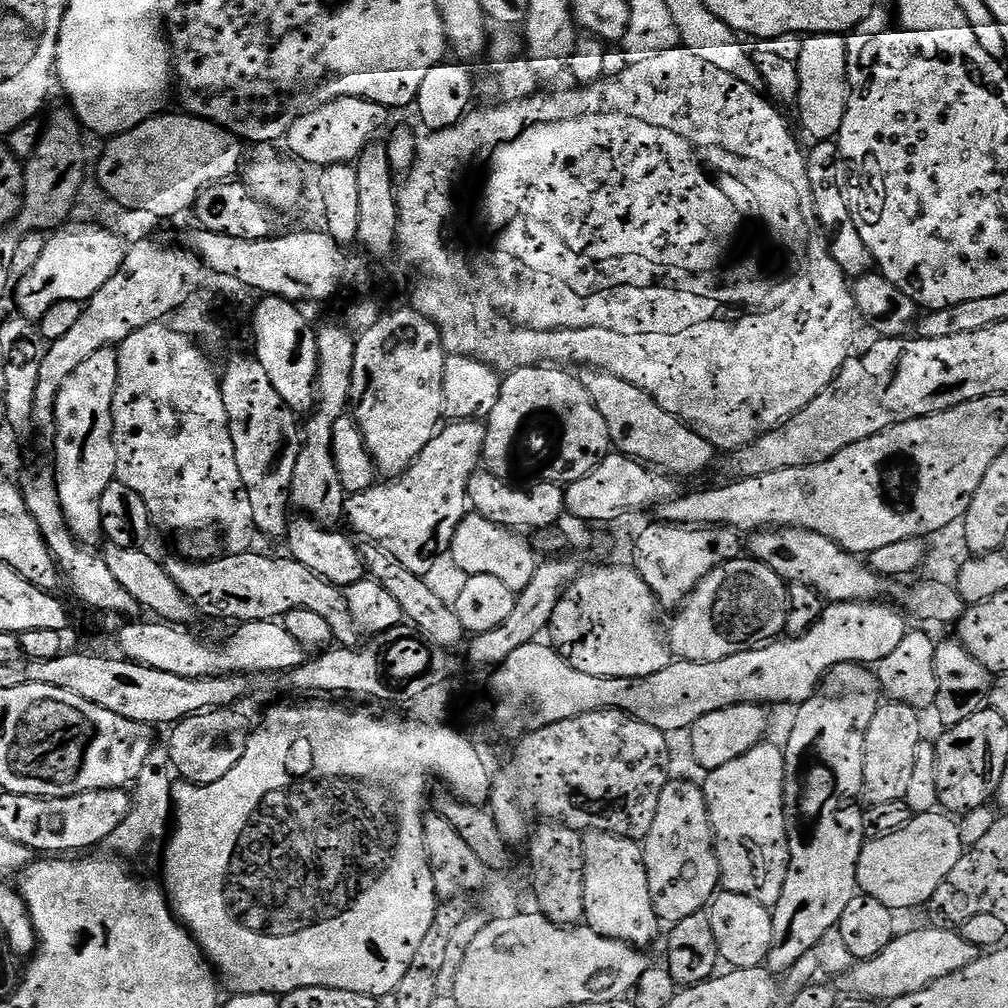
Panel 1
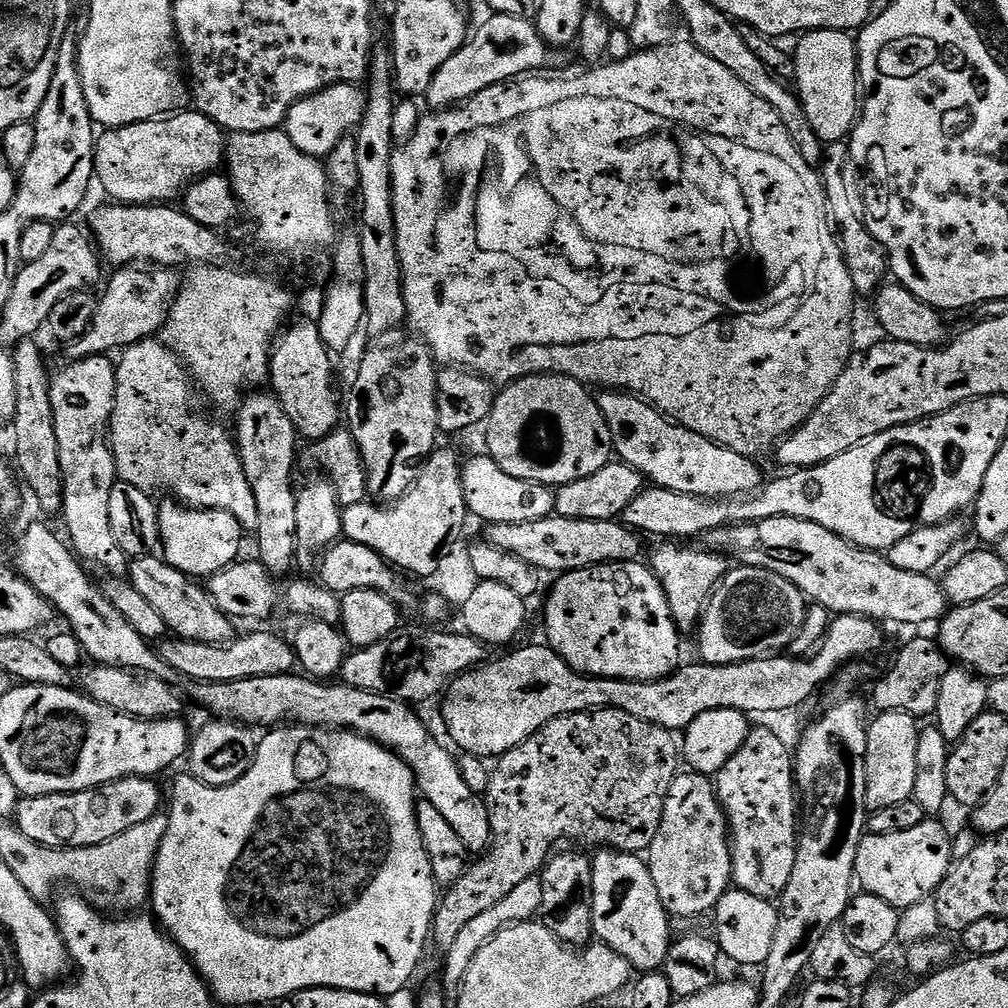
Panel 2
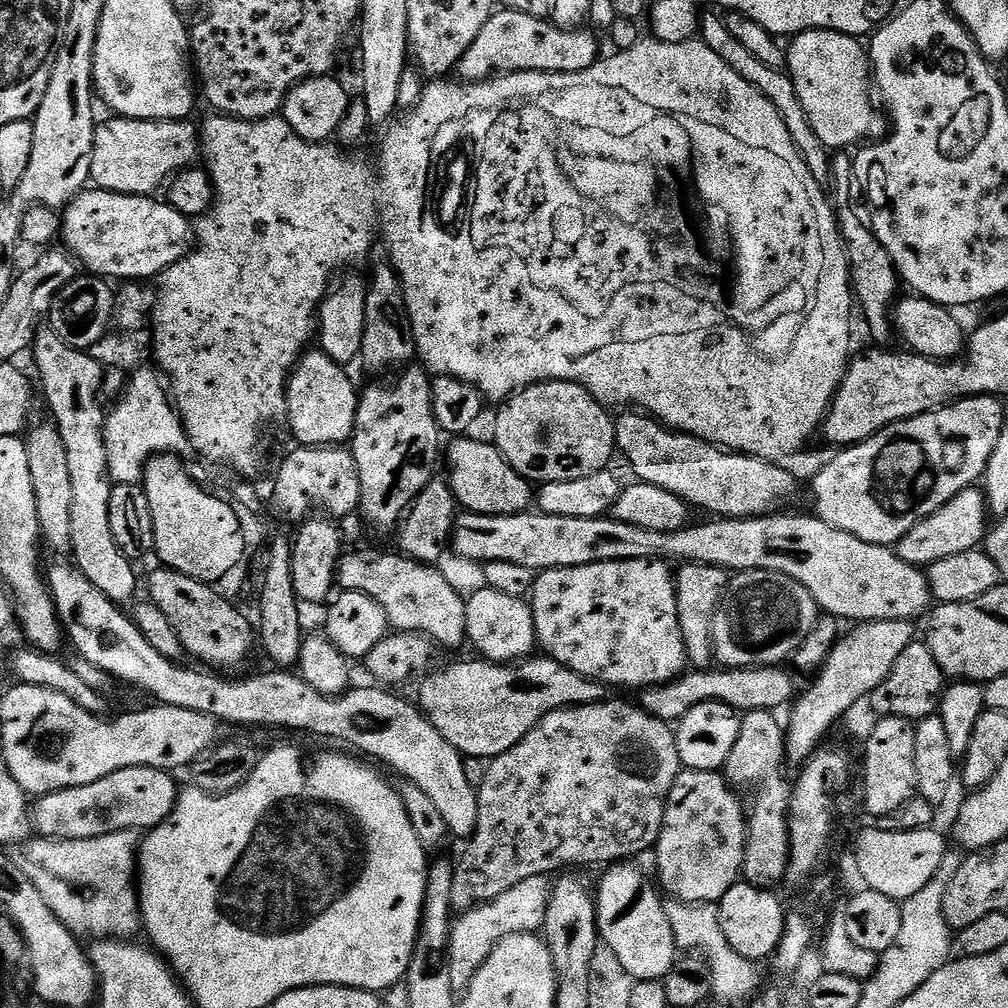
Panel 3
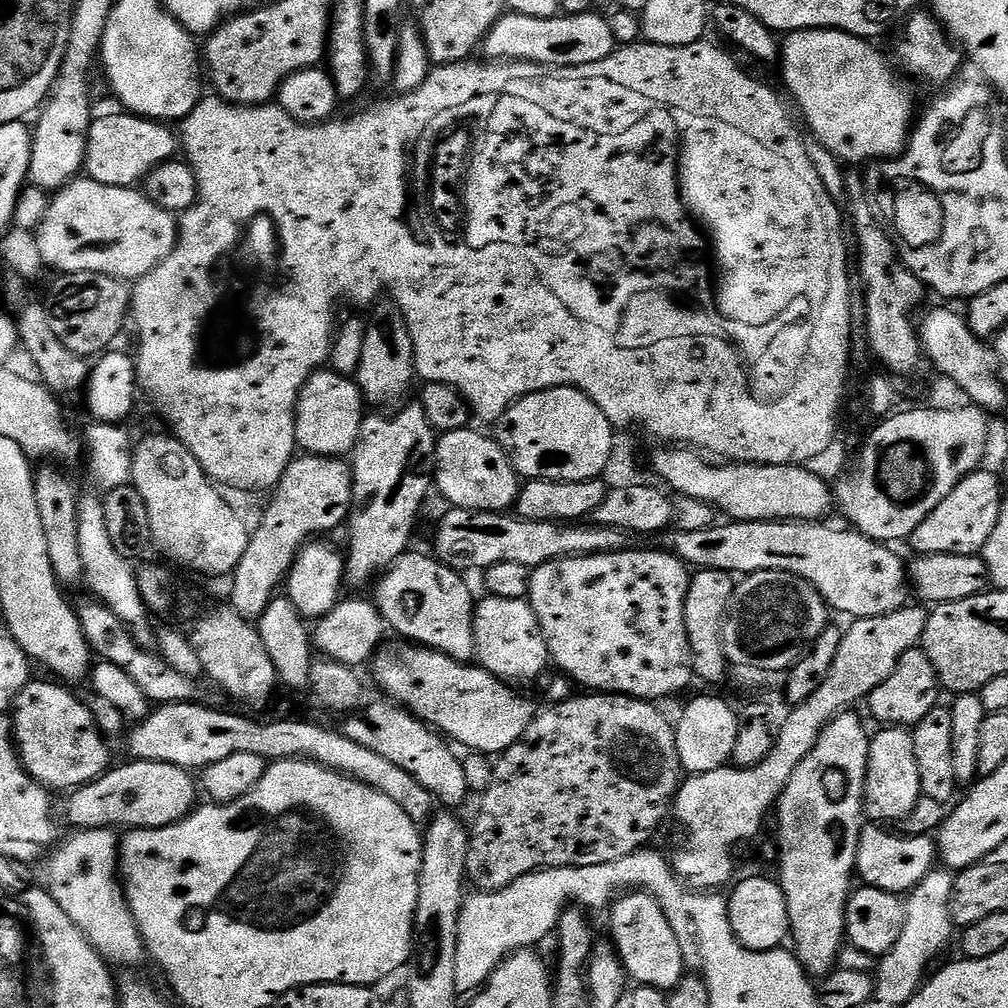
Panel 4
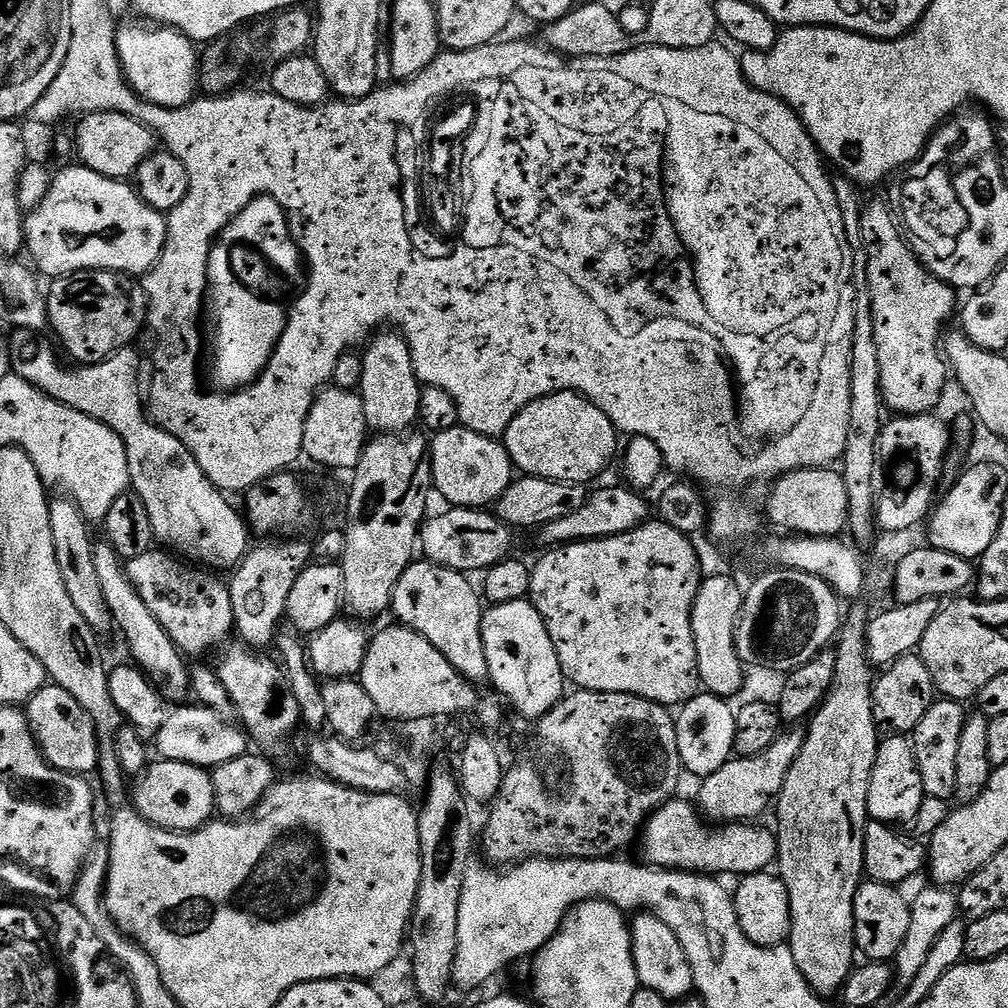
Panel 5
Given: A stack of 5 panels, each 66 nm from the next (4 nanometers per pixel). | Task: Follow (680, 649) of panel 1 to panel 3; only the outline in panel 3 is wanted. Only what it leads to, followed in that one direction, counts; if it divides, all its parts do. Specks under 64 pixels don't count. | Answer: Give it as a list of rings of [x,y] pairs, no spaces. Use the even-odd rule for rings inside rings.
[[[770,570],[737,572],[730,580],[730,594],[725,595],[714,618],[712,650],[717,665],[729,668],[771,668],[791,661],[792,655],[802,646],[806,634],[814,630],[822,613],[814,602],[810,590],[794,578]]]

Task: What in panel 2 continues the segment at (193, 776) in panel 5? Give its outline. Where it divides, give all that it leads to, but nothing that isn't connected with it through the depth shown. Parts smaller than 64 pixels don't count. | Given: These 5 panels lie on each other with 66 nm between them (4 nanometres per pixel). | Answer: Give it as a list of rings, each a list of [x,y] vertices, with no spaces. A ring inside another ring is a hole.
[[[123,776],[121,780],[81,792],[30,796],[17,803],[14,823],[26,838],[47,848],[98,846],[161,811],[160,788],[156,783],[147,776]]]

